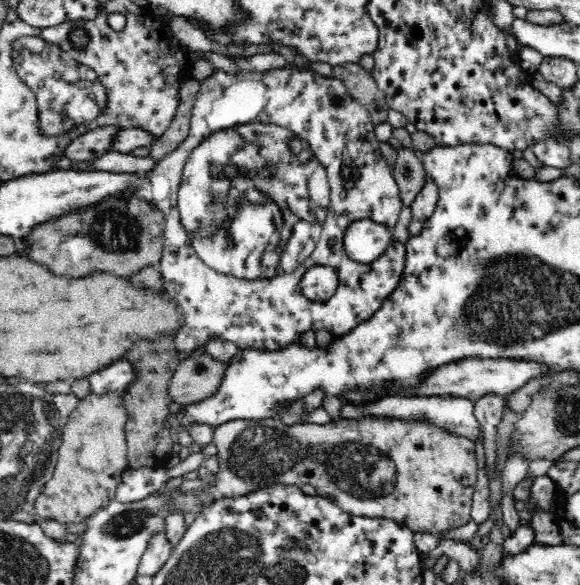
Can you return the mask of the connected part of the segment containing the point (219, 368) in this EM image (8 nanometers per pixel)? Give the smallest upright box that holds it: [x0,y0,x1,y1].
[170,354,231,405]

